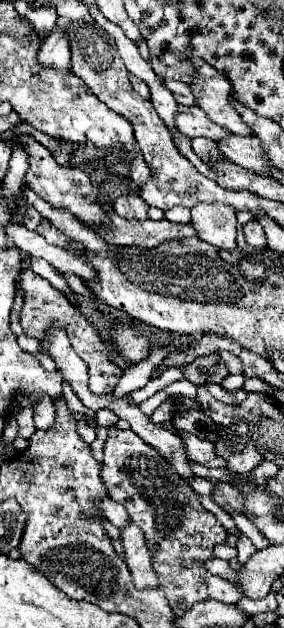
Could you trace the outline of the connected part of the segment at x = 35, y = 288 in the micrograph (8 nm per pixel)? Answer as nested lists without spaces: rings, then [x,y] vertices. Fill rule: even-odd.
[[[31,269],[21,271],[21,289],[23,289],[23,307],[19,311],[19,323],[23,327],[23,333],[27,337],[35,337],[35,339],[43,341],[43,337],[49,337],[49,331],[53,329],[53,323],[59,323],[67,331],[75,353],[87,363],[87,369],[89,369],[89,389],[95,395],[111,393],[115,389],[115,385],[119,383],[119,379],[123,375],[123,369],[115,361],[109,359],[109,341],[103,339],[95,331],[93,323],[77,309],[75,303],[71,303],[59,289],[55,289],[43,277],[35,275]]]

